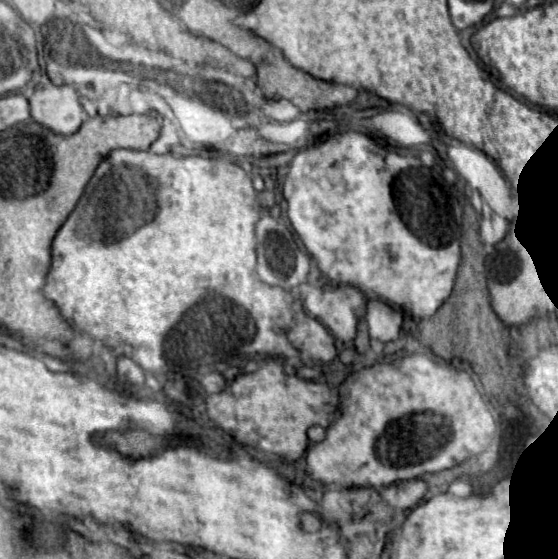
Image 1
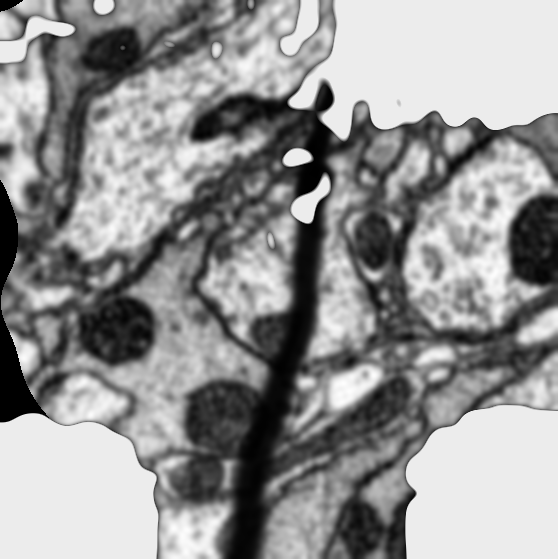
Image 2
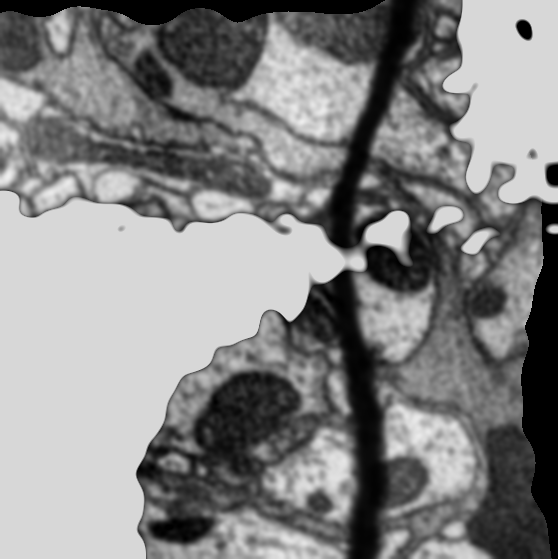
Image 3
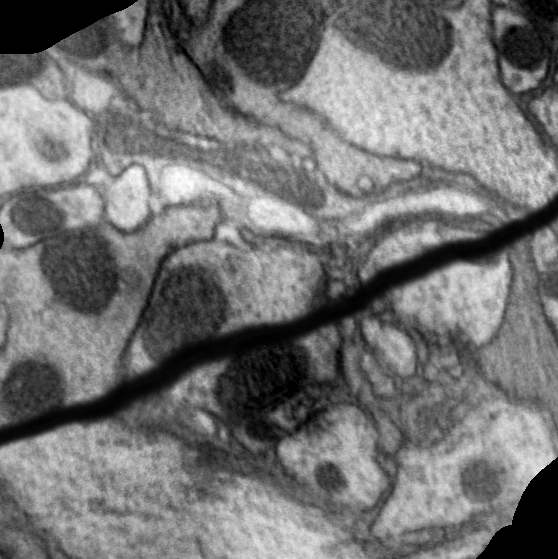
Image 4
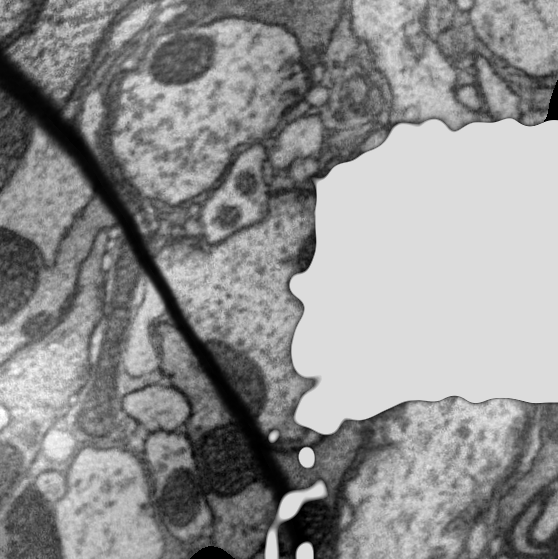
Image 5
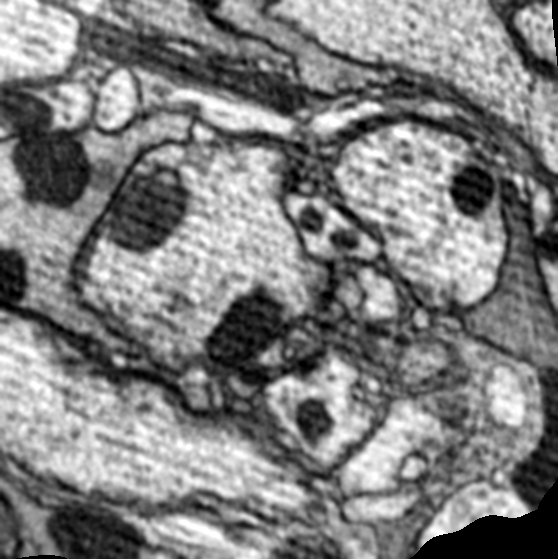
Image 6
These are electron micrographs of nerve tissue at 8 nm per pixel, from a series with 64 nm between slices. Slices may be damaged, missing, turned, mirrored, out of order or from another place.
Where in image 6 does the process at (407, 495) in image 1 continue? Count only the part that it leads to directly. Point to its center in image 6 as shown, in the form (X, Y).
(372, 509)

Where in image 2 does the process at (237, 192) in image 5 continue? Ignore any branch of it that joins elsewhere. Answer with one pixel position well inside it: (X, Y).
(371, 231)

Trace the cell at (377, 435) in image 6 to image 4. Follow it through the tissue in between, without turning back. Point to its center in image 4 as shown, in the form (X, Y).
(502, 453)

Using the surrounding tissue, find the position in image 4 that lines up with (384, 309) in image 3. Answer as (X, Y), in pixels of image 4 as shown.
(465, 284)

